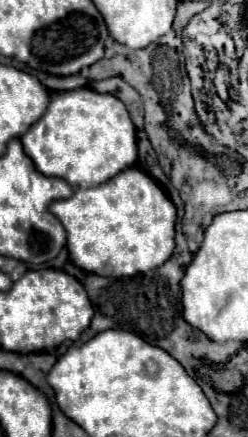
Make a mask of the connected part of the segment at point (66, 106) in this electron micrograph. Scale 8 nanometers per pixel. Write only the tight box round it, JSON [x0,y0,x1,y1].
[21,87,135,187]

